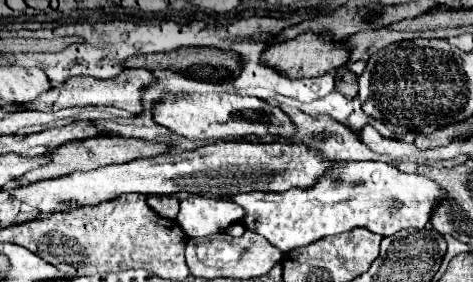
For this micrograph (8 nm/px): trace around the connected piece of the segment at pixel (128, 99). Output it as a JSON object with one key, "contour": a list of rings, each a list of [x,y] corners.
{"contour":[[[127,68],[109,80],[77,76],[77,78],[69,78],[69,82],[65,82],[63,86],[53,88],[47,94],[39,96],[35,102],[21,104],[21,106],[31,108],[31,110],[61,110],[61,108],[69,108],[69,106],[115,106],[115,108],[123,108],[133,114],[141,114],[143,112],[141,90],[155,82],[157,82],[157,76],[143,68]]]}

